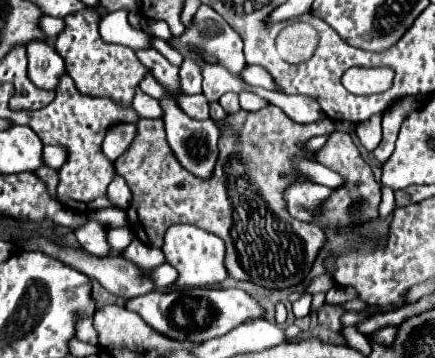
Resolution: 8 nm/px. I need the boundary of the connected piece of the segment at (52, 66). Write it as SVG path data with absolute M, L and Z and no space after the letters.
M33 39L27 43L27 75L33 85L41 89L55 89L59 85L59 79L65 75L65 63L57 55L55 47L41 41Z

